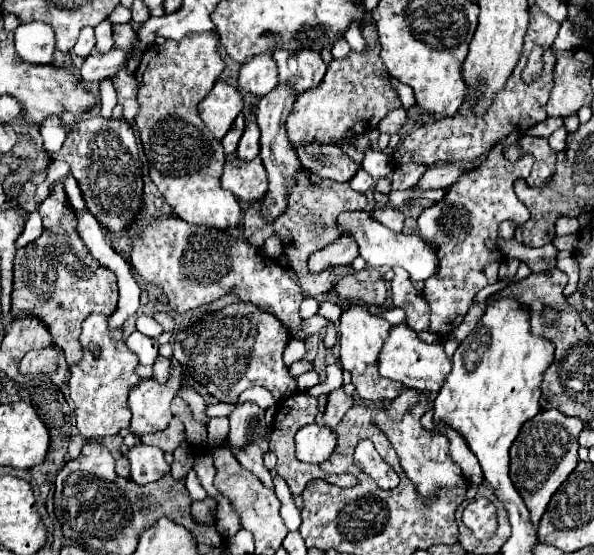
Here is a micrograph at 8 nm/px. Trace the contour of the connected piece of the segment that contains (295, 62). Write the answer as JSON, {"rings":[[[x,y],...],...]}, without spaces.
{"rings":[[[296,51],[288,53],[284,73],[278,71],[278,79],[284,85],[290,85],[296,95],[318,87],[326,75],[326,65],[316,51]]]}

